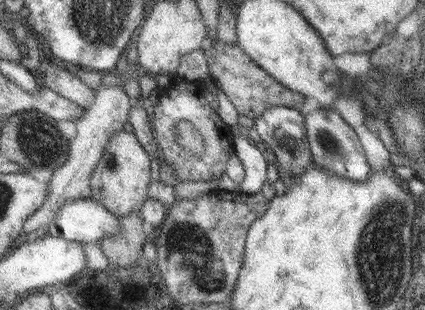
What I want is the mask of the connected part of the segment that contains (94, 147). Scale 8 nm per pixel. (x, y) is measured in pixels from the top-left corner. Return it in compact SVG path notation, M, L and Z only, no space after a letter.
M100 85L94 91L94 95L89 107L86 107L82 115L73 121L76 134L69 142L68 159L51 172L51 178L47 181L48 192L46 192L44 203L24 220L22 233L27 234L40 229L40 227L47 227L49 223L54 221L57 211L67 201L91 198L89 177L105 150L110 136L117 131L122 131L124 123L128 122L129 108L132 104L132 100L125 95L120 86L107 87Z

